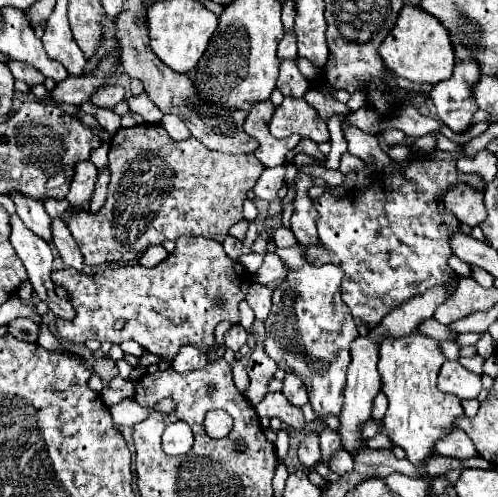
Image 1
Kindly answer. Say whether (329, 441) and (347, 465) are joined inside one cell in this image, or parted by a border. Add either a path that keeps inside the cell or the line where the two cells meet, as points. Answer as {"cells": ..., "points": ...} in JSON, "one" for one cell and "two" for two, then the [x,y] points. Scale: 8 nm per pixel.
{"cells":"two","points":[[326,464],[326,462],[328,462],[328,460],[332,457],[332,454],[336,453],[340,448]]}

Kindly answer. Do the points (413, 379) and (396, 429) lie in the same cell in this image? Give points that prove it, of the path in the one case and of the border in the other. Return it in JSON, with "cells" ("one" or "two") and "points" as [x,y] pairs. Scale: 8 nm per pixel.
{"cells":"one","points":[[405,417],[402,430]]}

